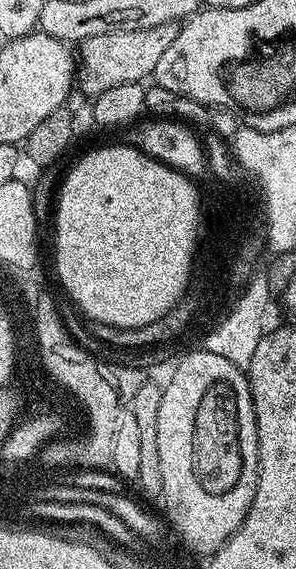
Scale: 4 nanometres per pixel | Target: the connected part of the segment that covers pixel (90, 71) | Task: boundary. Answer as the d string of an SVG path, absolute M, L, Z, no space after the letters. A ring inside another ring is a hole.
M170 21L160 23L159 26L144 27L142 30L112 31L111 34L93 36L79 44L76 49L77 92L87 93L87 98L93 99L100 96L102 92L124 83L145 82L153 74L156 63L160 63L160 59L164 56L164 51L168 51L168 46L171 45L172 39L176 39L178 31L179 26Z

